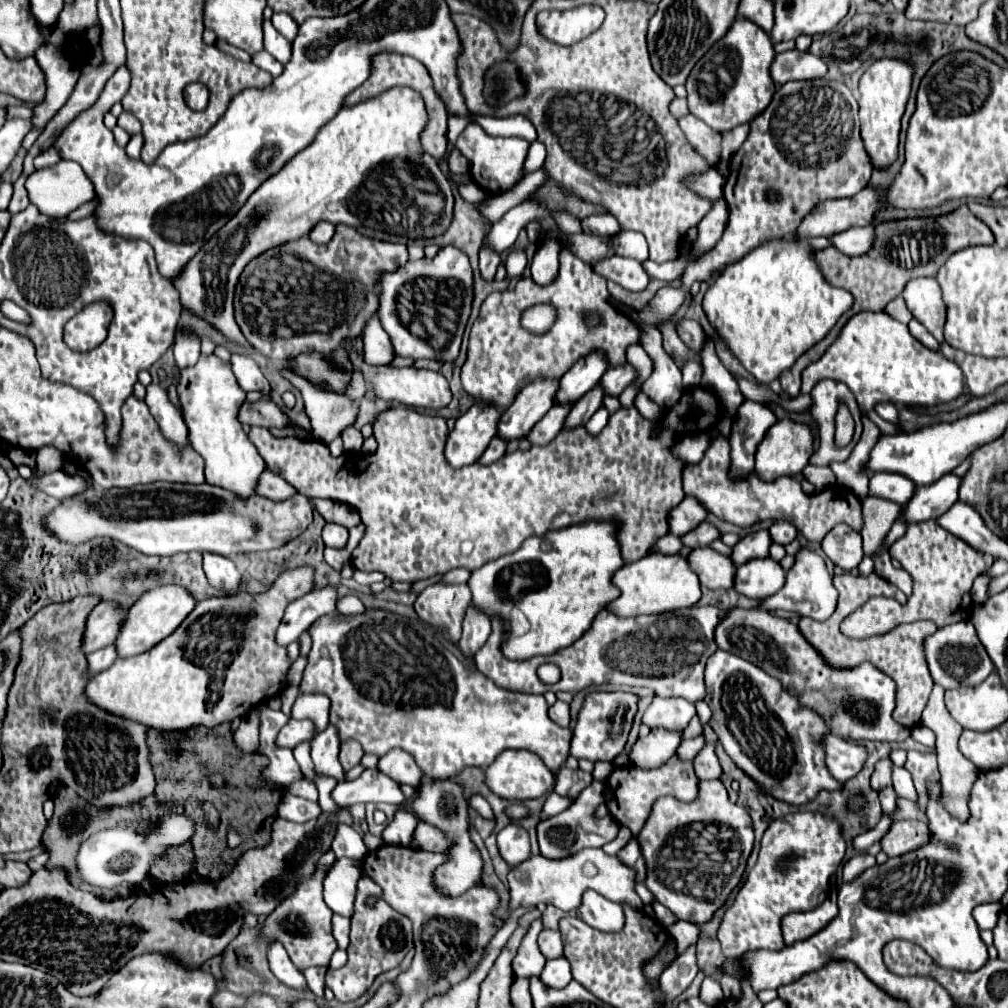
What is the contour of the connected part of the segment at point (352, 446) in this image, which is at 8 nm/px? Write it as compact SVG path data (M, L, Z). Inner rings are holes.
M345 430L343 432L343 444L345 444L345 452L359 452L363 438L359 430Z

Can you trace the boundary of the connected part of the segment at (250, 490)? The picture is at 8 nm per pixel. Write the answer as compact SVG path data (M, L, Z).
M215 354L201 356L195 366L181 370L177 392L189 428L189 442L205 460L205 480L237 494L237 498L249 498L255 494L257 478L265 470L265 462L259 458L257 448L249 442L245 430L237 422L237 410L245 400L245 392L239 388L231 366L223 364Z

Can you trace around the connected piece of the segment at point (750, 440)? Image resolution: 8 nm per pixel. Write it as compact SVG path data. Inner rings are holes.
M743 400L739 406L731 434L731 480L747 478L755 470L755 452L763 434L777 422L769 406L753 400Z

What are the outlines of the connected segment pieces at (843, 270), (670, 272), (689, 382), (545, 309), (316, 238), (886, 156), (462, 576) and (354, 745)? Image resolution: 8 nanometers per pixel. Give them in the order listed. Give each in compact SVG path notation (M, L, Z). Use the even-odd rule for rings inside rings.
M959 206L957 210L937 216L937 218L927 216L927 218L903 218L903 220L877 222L875 234L877 234L877 238L873 240L873 250L869 250L869 254L863 254L863 256L847 256L833 246L813 252L823 278L831 286L849 290L849 294L853 294L853 306L837 320L833 330L821 342L817 342L817 346L811 346L789 370L785 370L779 376L783 392L787 392L791 398L799 396L801 372L827 350L827 346L837 338L839 330L845 326L845 322L851 316L855 316L857 312L863 312L863 310L871 310L871 312L885 310L887 302L891 302L895 296L899 296L909 280L919 278L919 276L935 276L937 270L945 264L945 260L951 254L955 254L957 250L967 248L967 246L995 242L989 226L983 224L977 216L973 216L967 206Z
M648 259L645 260L641 266L645 266L645 272L647 272L651 278L665 280L665 282L673 282L673 280L681 278L681 274L683 274L683 270L687 268L687 264L689 264L689 262L681 262L681 260L658 264Z
M687 362L683 366L683 386L685 388L697 388L701 384L703 368L699 362Z
M549 304L533 306L533 310L525 310L525 314L521 314L521 326L533 334L545 334L545 330L553 328L553 322L557 322L557 310Z
M321 222L321 224L317 224L317 228L313 228L313 230L309 232L309 238L311 238L313 242L325 244L325 242L329 242L329 240L333 238L333 232L335 232L335 226L333 226L333 224Z
M883 58L869 66L869 70L859 80L859 118L861 118L861 138L865 150L871 158L873 168L887 168L899 156L899 130L901 116L911 90L913 68L907 62Z
M455 568L455 570L449 570L447 574L443 574L443 578L439 582L441 584L459 584L459 582L467 582L467 578L469 578L469 570Z
M343 742L343 744L341 744L339 762L341 762L341 766L343 766L345 772L351 770L353 766L357 766L359 760L361 760L361 756L363 756L363 750L361 750L359 742Z

